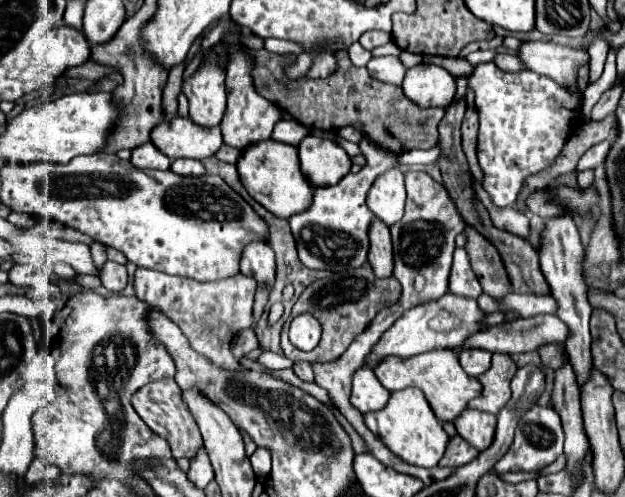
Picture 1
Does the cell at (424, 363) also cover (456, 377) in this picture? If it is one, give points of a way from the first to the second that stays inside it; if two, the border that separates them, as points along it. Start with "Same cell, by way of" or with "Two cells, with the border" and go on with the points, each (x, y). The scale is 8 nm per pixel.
Same cell, by way of (445, 360), (453, 371)

